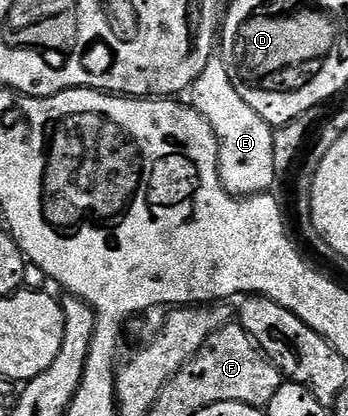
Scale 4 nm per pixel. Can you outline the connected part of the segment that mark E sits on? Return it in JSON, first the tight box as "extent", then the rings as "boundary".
{"extent":[189,53,277,197],"boundary":[[[214,53],[207,61],[207,69],[203,69],[193,82],[189,97],[192,106],[204,116],[216,135],[218,171],[225,191],[238,197],[268,192],[277,178],[274,169],[274,128],[239,96],[231,85],[227,65],[220,54]]]}

